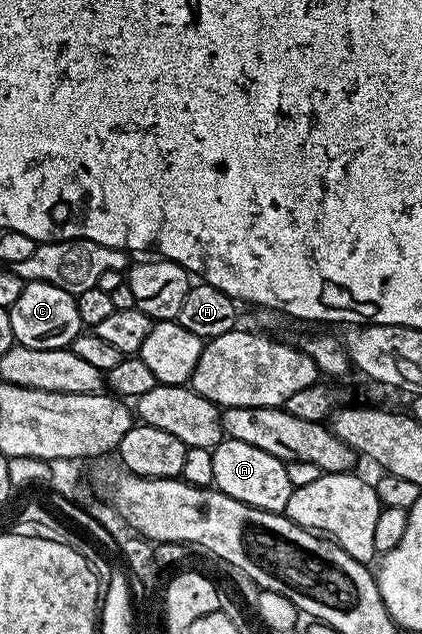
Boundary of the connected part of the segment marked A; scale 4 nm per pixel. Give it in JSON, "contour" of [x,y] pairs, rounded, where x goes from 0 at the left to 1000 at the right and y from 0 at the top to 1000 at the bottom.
{"contour":[[[540,689],[509,702],[500,718],[507,771],[533,776],[533,782],[552,782],[552,789],[571,789],[600,801],[618,801],[649,811],[678,806],[694,771],[678,729],[656,719],[637,719],[637,713],[618,713],[618,707],[600,707],[600,700],[578,700],[571,694]]]}

